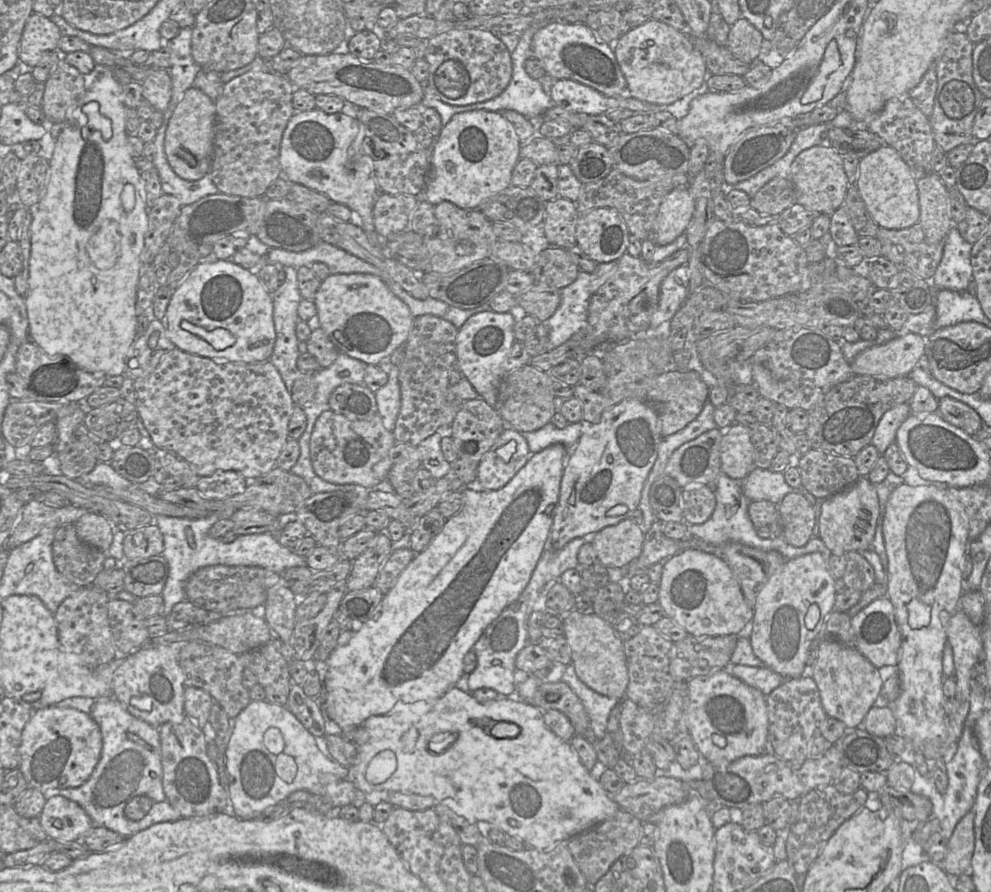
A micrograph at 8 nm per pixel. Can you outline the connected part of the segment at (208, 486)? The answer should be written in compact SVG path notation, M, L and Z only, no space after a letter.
M216 470L210 476L199 477L195 488L204 499L223 500L243 493L246 478L233 470Z

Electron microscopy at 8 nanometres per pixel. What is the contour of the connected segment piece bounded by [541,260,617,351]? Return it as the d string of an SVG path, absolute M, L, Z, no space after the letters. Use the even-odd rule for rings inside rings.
M617 261L598 263L591 272L579 271L576 279L560 289L560 304L555 313L541 322L548 330L546 351L560 346L587 323L591 296L617 269Z

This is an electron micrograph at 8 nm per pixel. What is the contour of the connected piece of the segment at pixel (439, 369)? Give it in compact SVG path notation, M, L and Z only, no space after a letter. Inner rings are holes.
M432 314L416 316L406 342L404 360L399 366L401 406L393 430L397 442L417 447L443 425L451 425L459 408L459 400L451 402L450 371L457 364L458 328L443 317Z

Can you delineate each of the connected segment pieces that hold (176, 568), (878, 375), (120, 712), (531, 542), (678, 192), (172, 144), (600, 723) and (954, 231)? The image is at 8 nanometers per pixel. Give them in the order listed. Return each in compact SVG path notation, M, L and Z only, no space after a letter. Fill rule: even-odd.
M209 514L199 519L154 516L153 523L157 525L163 536L164 549L161 555L168 563L168 577L161 592L163 608L157 615L166 618L175 604L186 600L185 583L196 570L202 567L212 565L260 566L281 576L281 573L288 568L306 566L305 557L281 546L271 533L237 536L230 543L210 537L208 531L218 520L218 514Z
M902 334L857 354L850 363L852 372L877 380L908 376L924 356L925 343L926 339L918 334Z
M113 694L94 698L89 714L102 734L101 756L93 773L79 787L48 790L46 798L60 795L76 802L89 815L94 826L108 828L123 837L132 836L160 822L180 819L180 813L166 800L163 790L159 729L131 715ZM138 795L146 795L154 803L144 818L133 821L125 816L124 808Z
M561 443L553 444L540 452L530 455L526 464L502 488L492 491L476 492L463 487L460 492L464 506L456 515L446 520L442 530L433 538L429 545L402 571L393 587L383 596L369 620L363 623L346 645L337 646L327 660L327 671L324 680L326 701L322 711L333 720L342 730L344 728L362 727L362 724L371 716L385 715L398 702L416 703L418 701L434 702L442 697L464 675L464 657L473 649L484 630L500 615L511 603L518 599L527 586L538 560L545 548L550 535L555 508L558 504L560 485L566 467L566 448Z
M678 186L663 199L653 224L653 237L657 245L666 245L685 233L695 209L688 186Z
M191 87L174 109L165 134L165 154L176 175L187 181L203 178L211 169L215 136L215 101Z
M572 663L566 667L561 681L568 684L578 696L590 718L594 735L601 740L606 733L612 709L622 700L604 696L589 688L577 677Z
M956 226L951 228L945 239L942 260L931 281L935 289L960 293L967 290L974 279L970 260L972 246L963 239Z

